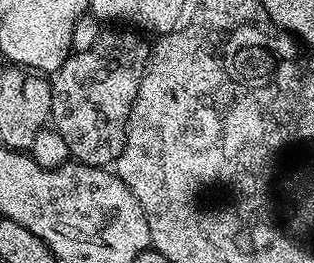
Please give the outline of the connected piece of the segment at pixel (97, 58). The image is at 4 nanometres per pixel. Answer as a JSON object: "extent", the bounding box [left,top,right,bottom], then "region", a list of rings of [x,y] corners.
{"extent":[51,27,151,169],"region":[[[125,27],[102,31],[87,51],[70,52],[61,68],[52,74],[51,125],[63,137],[70,158],[97,169],[112,166],[123,151],[127,123],[139,83],[145,74],[151,52],[142,34]]]}

